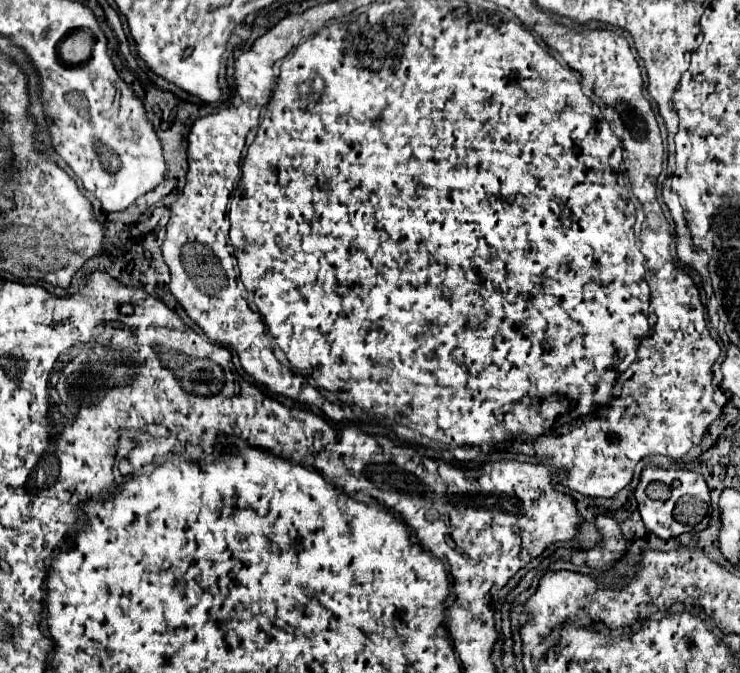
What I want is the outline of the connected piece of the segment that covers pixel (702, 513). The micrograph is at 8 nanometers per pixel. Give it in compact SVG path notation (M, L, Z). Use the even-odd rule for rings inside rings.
M647 466L641 472L641 480L637 484L635 498L637 498L639 514L643 518L645 528L663 540L677 538L679 534L683 534L687 530L695 530L695 526L699 528L699 524L705 522L707 514L709 514L709 488L705 484L705 478L701 474L689 472L689 470L665 470L659 466ZM653 482L661 482L669 488L667 500L653 500L647 494L649 484L653 484Z

